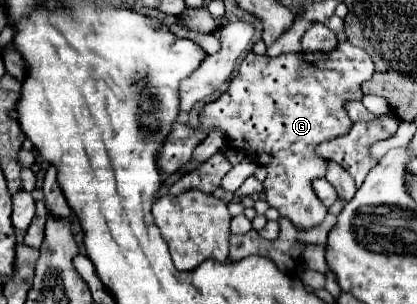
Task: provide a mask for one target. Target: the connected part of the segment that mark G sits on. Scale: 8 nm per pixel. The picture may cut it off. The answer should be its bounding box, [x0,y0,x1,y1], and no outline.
[157,41,371,229]

